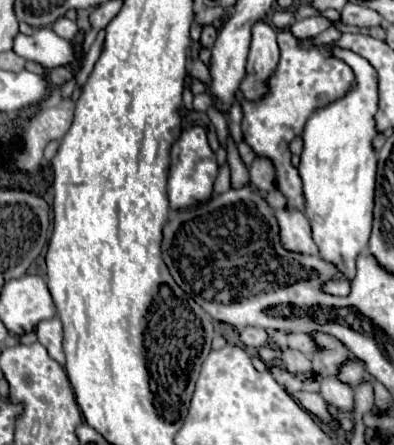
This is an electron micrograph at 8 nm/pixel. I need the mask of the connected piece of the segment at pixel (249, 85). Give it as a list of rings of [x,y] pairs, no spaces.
[[[257,21],[251,27],[251,51],[247,59],[247,77],[241,83],[241,93],[247,99],[259,99],[265,91],[265,79],[275,71],[279,61],[277,31],[267,21]]]

